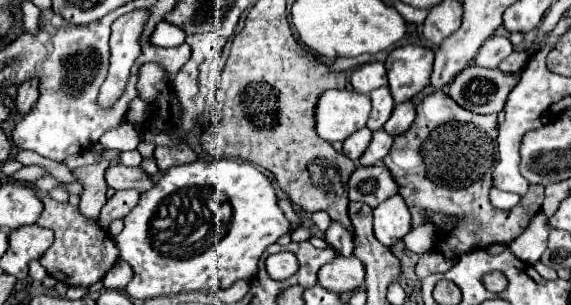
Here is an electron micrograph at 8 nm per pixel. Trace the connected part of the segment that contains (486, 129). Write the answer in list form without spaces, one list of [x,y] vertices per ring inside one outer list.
[[[444,90],[428,94],[416,110],[418,116],[414,124],[394,140],[388,156],[384,158],[384,164],[396,178],[400,194],[412,214],[412,228],[428,220],[424,214],[426,210],[458,222],[458,226],[454,224],[450,232],[436,234],[434,250],[444,256],[456,256],[456,252],[460,256],[472,250],[488,248],[490,244],[510,244],[524,232],[532,216],[542,208],[544,188],[534,190],[534,186],[530,186],[530,192],[526,192],[512,210],[498,210],[490,204],[490,158],[496,158],[498,136],[496,116],[472,114],[456,106]]]

